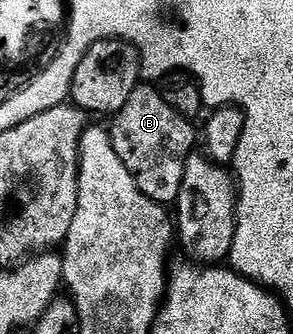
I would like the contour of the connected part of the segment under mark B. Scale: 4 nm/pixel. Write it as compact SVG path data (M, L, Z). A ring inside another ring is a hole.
M149 83L138 85L135 91L131 91L131 99L123 103L123 111L113 114L111 124L108 126L111 135L111 143L115 147L115 155L123 159L123 167L131 171L139 191L147 195L155 203L169 207L176 202L179 195L179 187L183 187L183 171L187 167L187 159L194 156L193 144L198 144L199 133L193 130L194 122L186 118L179 111L171 107L163 99L157 87Z

